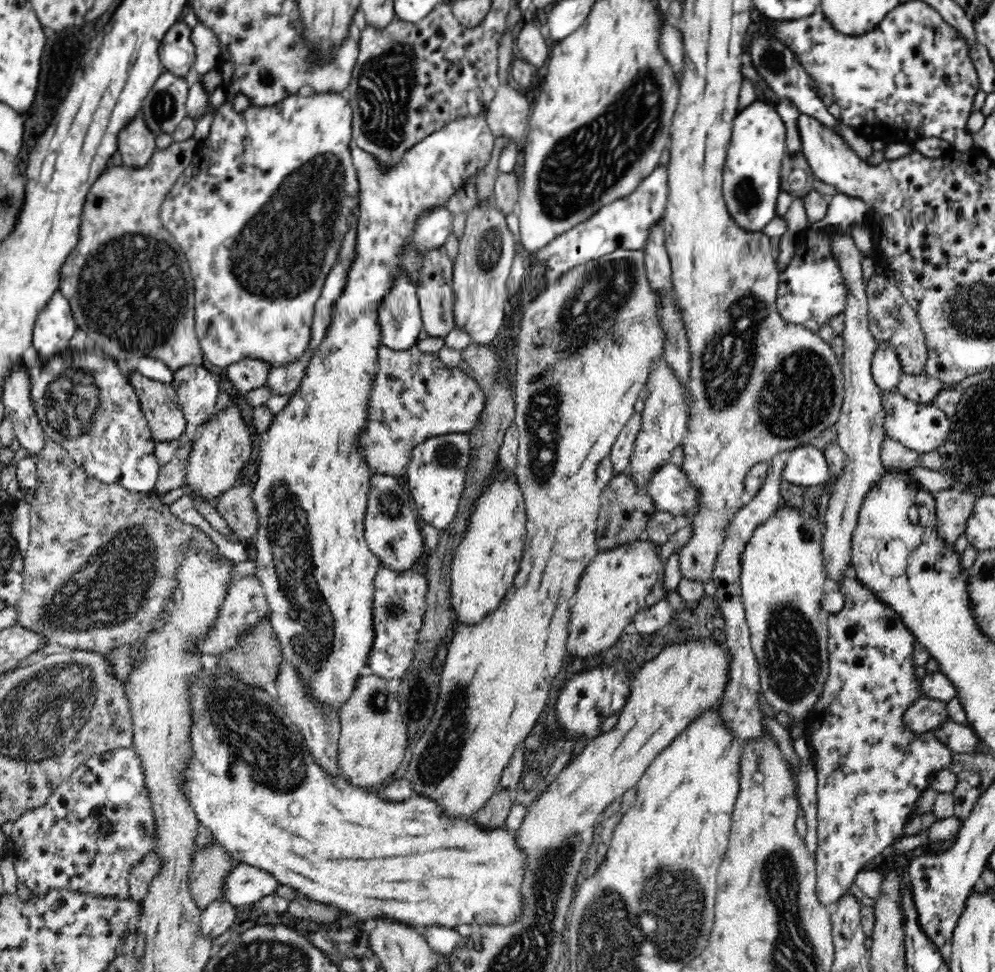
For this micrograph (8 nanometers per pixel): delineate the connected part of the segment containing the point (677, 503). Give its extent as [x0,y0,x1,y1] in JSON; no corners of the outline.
[648,462,700,519]

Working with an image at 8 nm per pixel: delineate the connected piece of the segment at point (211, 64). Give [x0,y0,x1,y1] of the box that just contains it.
[190,21,220,75]

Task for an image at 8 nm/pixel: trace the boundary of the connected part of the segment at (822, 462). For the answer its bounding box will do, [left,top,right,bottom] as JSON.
[780,444,832,489]

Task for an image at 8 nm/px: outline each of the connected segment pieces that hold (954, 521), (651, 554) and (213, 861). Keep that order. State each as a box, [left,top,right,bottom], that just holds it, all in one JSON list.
[[933,488,977,543],[566,536,666,657],[189,842,241,909]]

